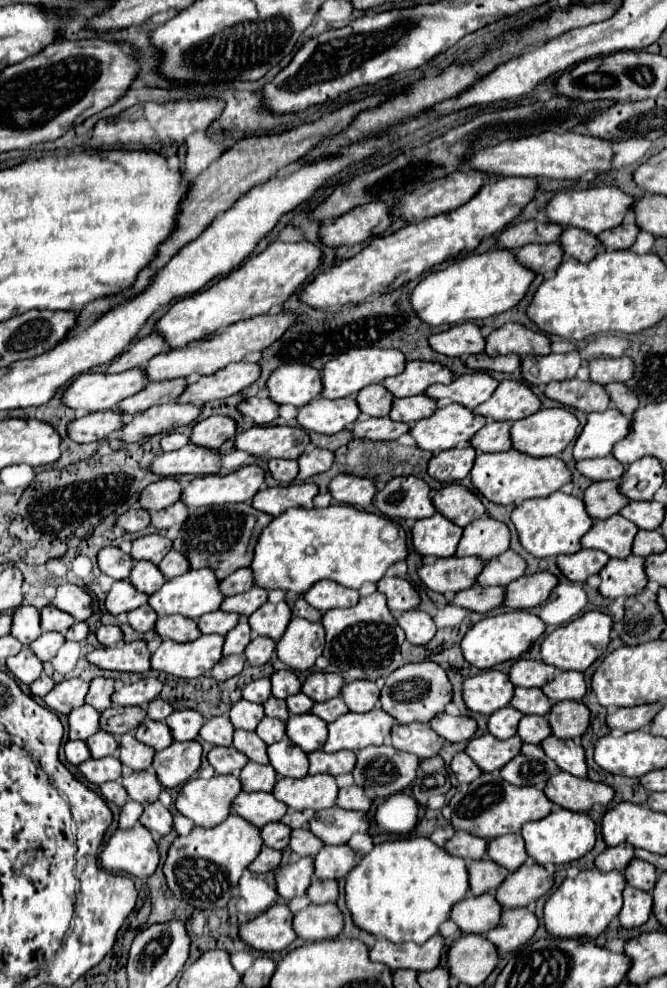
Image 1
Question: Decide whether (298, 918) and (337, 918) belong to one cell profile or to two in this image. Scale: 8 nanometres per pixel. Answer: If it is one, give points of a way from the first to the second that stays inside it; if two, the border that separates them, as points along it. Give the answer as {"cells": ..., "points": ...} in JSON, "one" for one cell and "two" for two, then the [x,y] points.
{"cells":"one","points":[[310,927],[319,923]]}

